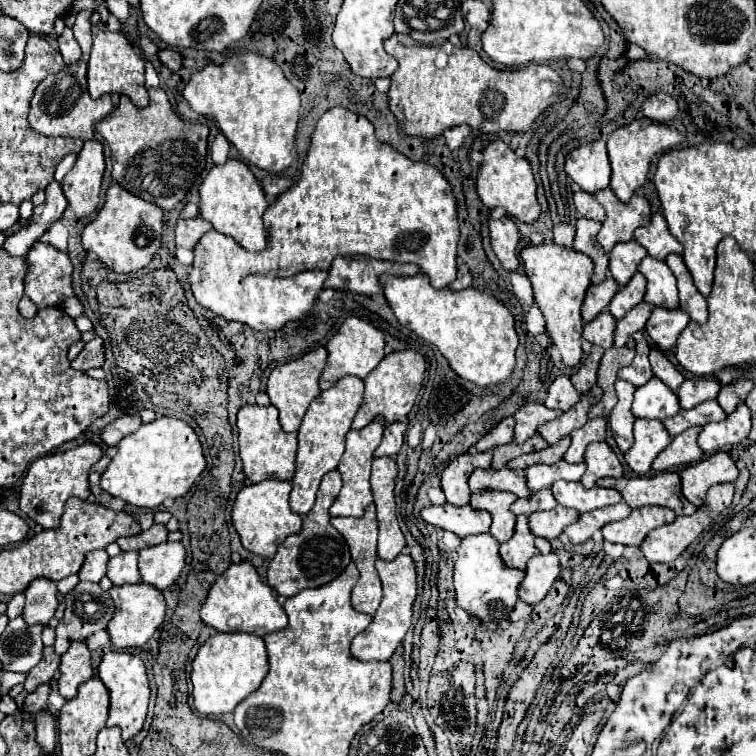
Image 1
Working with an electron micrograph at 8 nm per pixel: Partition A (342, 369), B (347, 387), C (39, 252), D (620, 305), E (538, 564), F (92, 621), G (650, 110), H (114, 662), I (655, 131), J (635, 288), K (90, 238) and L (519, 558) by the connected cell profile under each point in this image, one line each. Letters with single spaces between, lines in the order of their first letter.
A
B
C
D J
E
F
G
H
I
K
L

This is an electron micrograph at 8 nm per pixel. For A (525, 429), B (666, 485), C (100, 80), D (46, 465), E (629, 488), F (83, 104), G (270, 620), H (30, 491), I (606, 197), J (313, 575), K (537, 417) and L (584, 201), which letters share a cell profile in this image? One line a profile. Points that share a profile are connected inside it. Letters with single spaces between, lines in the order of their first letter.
A K
B E
C
D H
F
G
I
J
L

